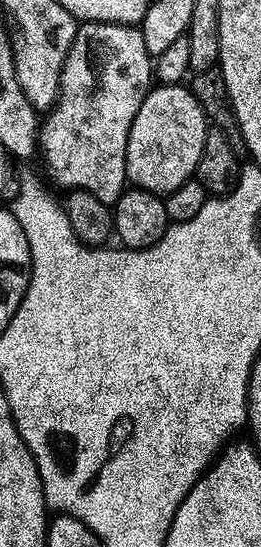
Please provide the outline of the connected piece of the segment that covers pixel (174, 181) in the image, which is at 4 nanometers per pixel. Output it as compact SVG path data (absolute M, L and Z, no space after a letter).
M154 85L144 97L128 133L126 177L133 186L153 195L171 195L195 178L204 149L208 120L200 101L186 85Z

